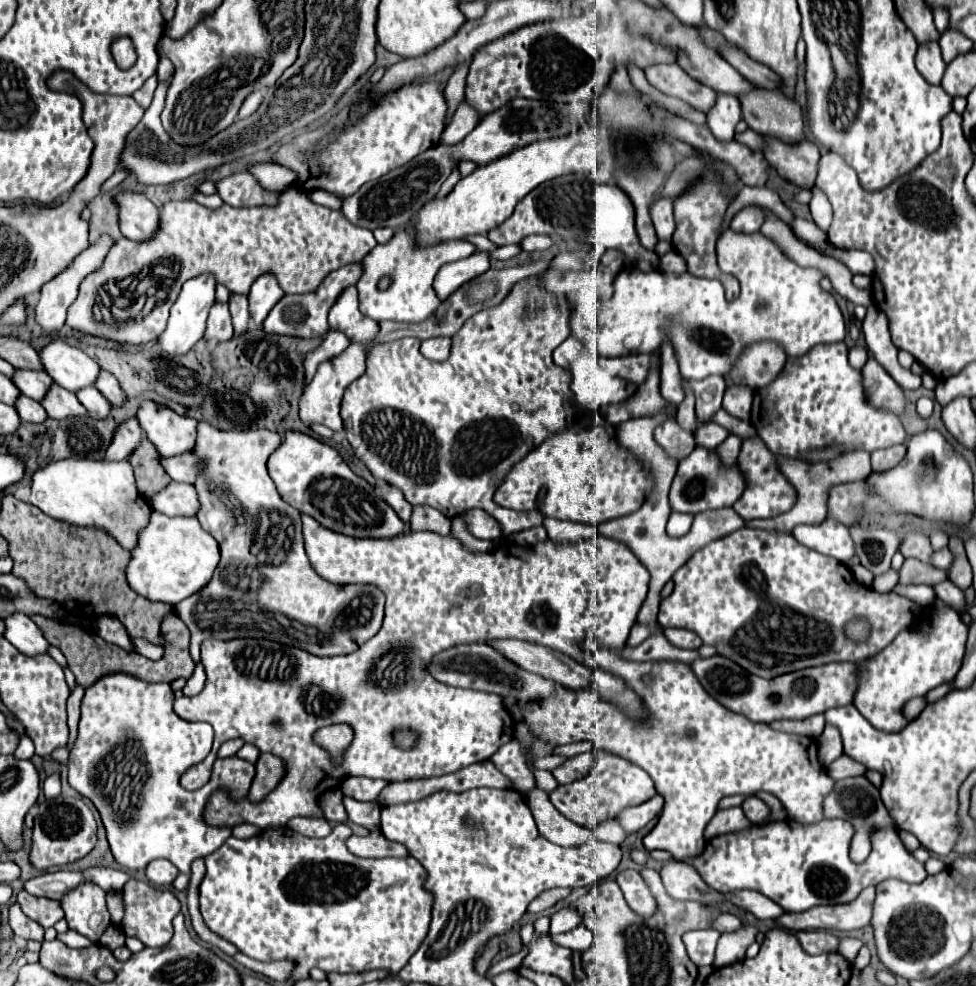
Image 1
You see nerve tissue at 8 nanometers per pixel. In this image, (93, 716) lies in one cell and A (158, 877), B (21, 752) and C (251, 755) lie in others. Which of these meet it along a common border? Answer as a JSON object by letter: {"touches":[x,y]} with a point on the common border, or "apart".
{"A":{"touches":[162,858]},"B":"apart","C":{"touches":[244,760]}}

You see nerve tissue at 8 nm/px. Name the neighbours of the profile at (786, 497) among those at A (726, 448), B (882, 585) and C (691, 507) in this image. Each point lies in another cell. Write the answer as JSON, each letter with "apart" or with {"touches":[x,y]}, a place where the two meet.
{"A":{"touches":[739,451]},"B":"apart","C":{"touches":[744,484]}}

